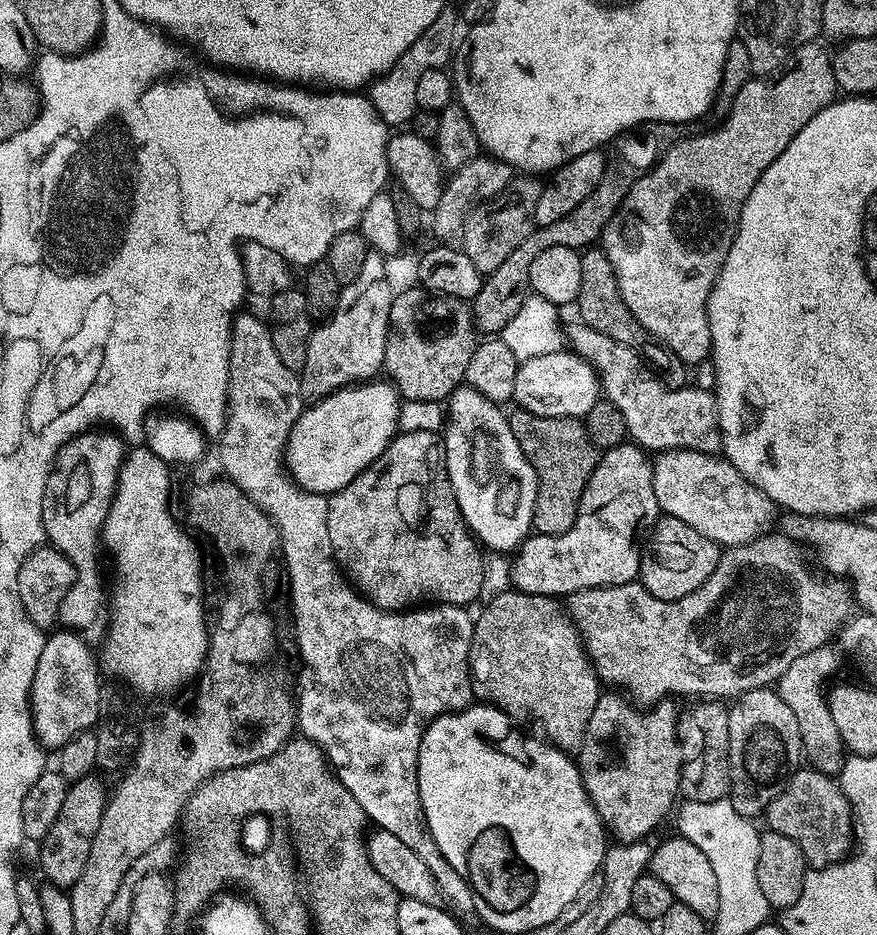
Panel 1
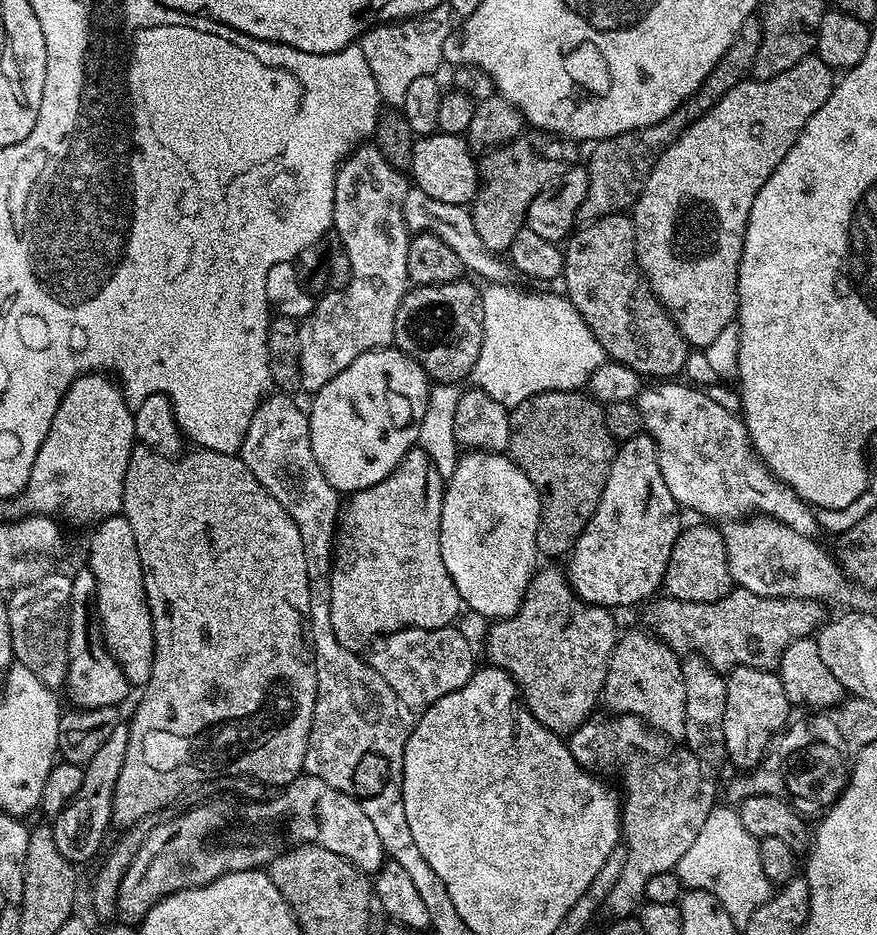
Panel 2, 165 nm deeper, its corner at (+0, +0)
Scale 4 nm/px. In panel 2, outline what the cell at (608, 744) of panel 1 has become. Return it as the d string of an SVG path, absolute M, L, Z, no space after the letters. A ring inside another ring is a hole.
M651 631L628 632L617 639L608 659L602 704L609 713L639 716L669 740L683 741L686 730L686 682L682 678L681 657L661 637Z

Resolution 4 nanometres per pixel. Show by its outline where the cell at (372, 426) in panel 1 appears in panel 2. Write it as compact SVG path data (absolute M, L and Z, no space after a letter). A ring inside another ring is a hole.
M389 346L387 348L375 348L367 356L354 358L354 362L350 362L350 366L346 366L346 370L342 370L342 374L338 374L336 380L326 382L326 386L322 386L322 390L311 397L312 408L307 409L308 425L310 426L310 446L314 450L314 458L322 470L326 482L330 482L330 486L335 488L337 493L351 494L358 490L366 490L370 486L382 482L395 470L398 462L402 462L402 458L406 453L417 447L420 438L420 427L422 426L422 414L426 414L426 406L428 405L429 387L430 381L428 375L422 370L422 366L418 366L418 362L414 362L414 358L410 358L399 348Z

